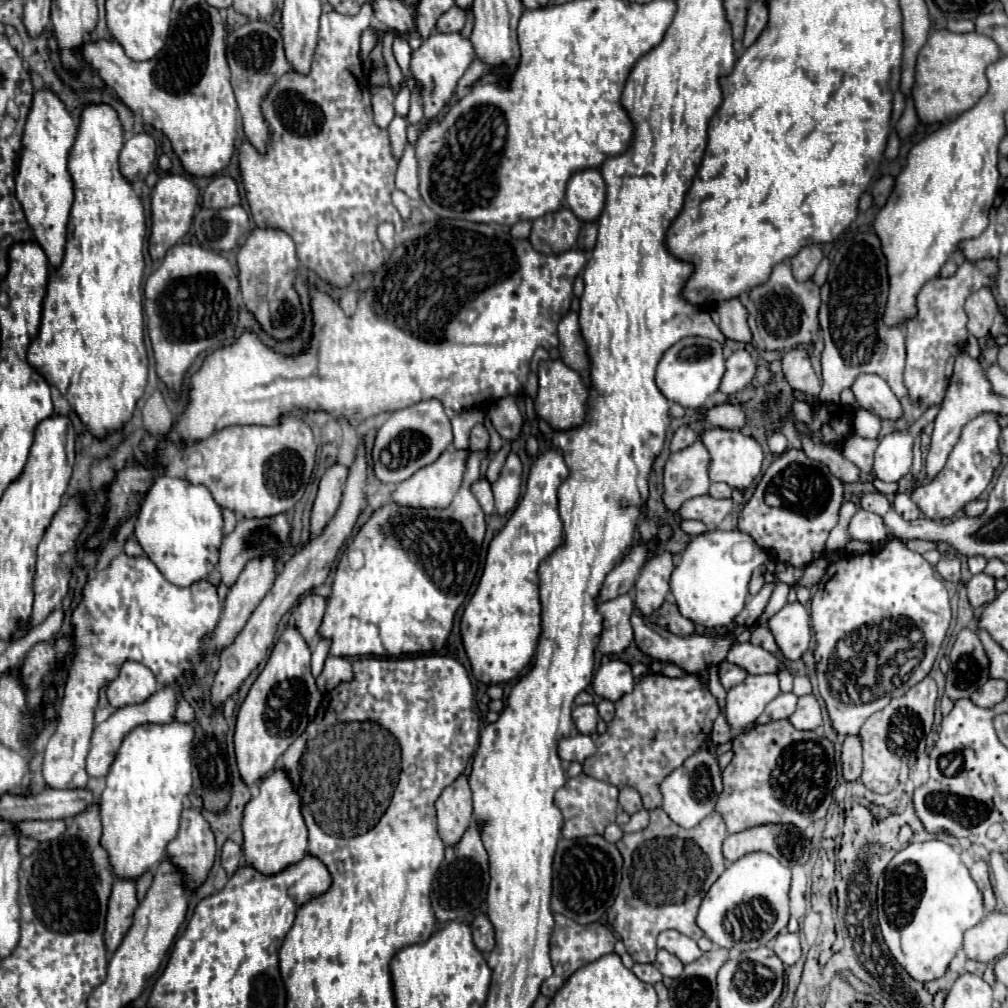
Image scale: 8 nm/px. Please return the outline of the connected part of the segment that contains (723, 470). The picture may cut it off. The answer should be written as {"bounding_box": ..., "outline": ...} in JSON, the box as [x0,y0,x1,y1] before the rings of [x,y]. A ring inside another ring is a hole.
{"bounding_box":[702,427,764,491],"outline":[[[714,427],[714,429],[706,429],[702,433],[702,441],[712,457],[710,481],[722,481],[722,483],[730,485],[732,489],[746,491],[754,483],[754,479],[760,475],[764,455],[762,455],[762,447],[756,443],[754,437],[746,437],[738,429]]]}

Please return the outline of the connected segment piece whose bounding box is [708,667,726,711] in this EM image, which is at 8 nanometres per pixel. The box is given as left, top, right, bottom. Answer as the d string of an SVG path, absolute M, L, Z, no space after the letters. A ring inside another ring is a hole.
M710 667L708 669L708 673L710 673L710 693L716 697L716 701L718 701L718 705L720 705L720 709L724 711L724 705L726 705L726 697L724 697L724 687L720 685L720 681L718 681L718 667Z

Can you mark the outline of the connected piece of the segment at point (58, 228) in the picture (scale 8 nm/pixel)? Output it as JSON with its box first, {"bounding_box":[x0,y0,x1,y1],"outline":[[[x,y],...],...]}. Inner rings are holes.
{"bounding_box":[16,87,76,267],"outline":[[[50,87],[38,89],[34,93],[22,137],[22,155],[16,169],[16,197],[22,203],[26,221],[32,227],[36,241],[48,255],[52,267],[58,267],[62,263],[66,243],[66,223],[74,201],[72,179],[66,169],[68,151],[74,143],[74,135],[76,123],[66,105],[58,99],[58,95]]]}

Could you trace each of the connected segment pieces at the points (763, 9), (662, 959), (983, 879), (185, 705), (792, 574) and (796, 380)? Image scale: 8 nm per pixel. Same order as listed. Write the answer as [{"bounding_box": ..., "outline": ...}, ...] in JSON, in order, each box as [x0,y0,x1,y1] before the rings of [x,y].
[{"bounding_box":[744,1,768,49],"outline":[[[754,1],[748,9],[748,23],[746,23],[746,33],[744,33],[744,49],[748,49],[756,37],[766,29],[768,23],[768,7],[764,1]]]},{"bounding_box":[654,949,684,979],"outline":[[[664,949],[658,951],[658,957],[656,957],[654,965],[656,965],[656,969],[658,969],[664,977],[672,977],[672,979],[678,977],[678,975],[682,973],[682,969],[684,969],[682,961],[680,961],[678,957],[674,957],[672,953],[664,951]]]},{"bounding_box":[970,861,994,909],"outline":[[[976,861],[970,869],[970,875],[984,895],[986,909],[994,909],[994,893],[992,893],[992,885],[990,885],[990,879],[988,879],[988,865],[984,861]]]},{"bounding_box":[176,697,194,723],"outline":[[[184,697],[178,699],[178,705],[176,705],[176,719],[178,719],[178,721],[186,721],[186,723],[190,723],[190,721],[194,719],[194,709],[192,709],[192,705],[190,705]]]},{"bounding_box":[776,563,804,583],"outline":[[[778,563],[776,565],[776,575],[778,575],[778,579],[780,581],[786,581],[786,583],[794,583],[796,579],[798,579],[798,575],[802,575],[802,571],[804,571],[804,567],[790,567],[790,565],[786,565],[786,563]]]},{"bounding_box":[782,349,820,395],"outline":[[[792,349],[782,357],[782,371],[786,381],[794,391],[802,391],[808,395],[820,393],[820,381],[810,365],[808,353],[804,349]]]}]

